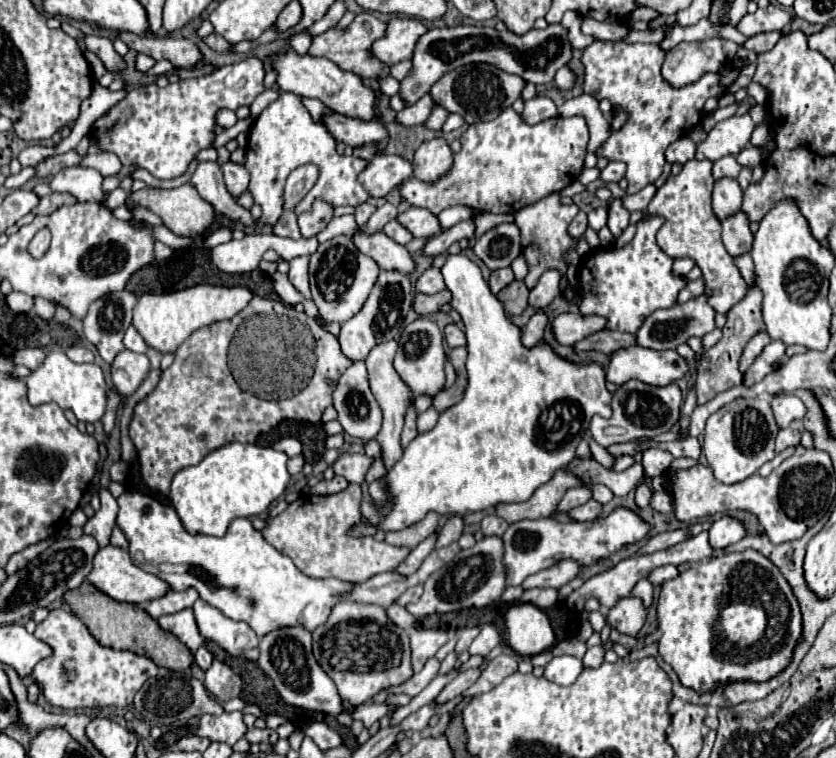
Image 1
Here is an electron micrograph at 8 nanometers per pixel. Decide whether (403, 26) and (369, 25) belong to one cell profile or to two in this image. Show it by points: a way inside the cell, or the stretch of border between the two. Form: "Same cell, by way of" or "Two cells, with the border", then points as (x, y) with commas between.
Two cells, with the border (386, 23), (384, 37), (374, 41), (371, 54), (389, 66)

